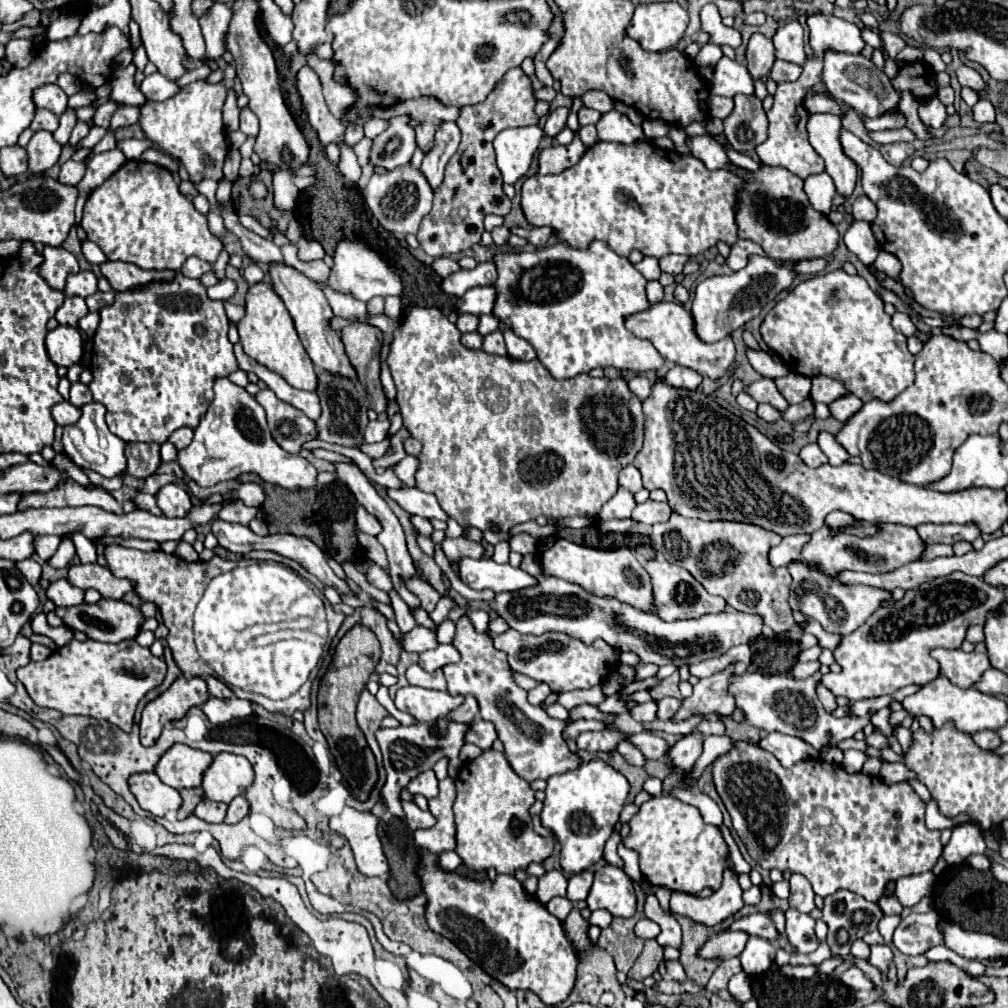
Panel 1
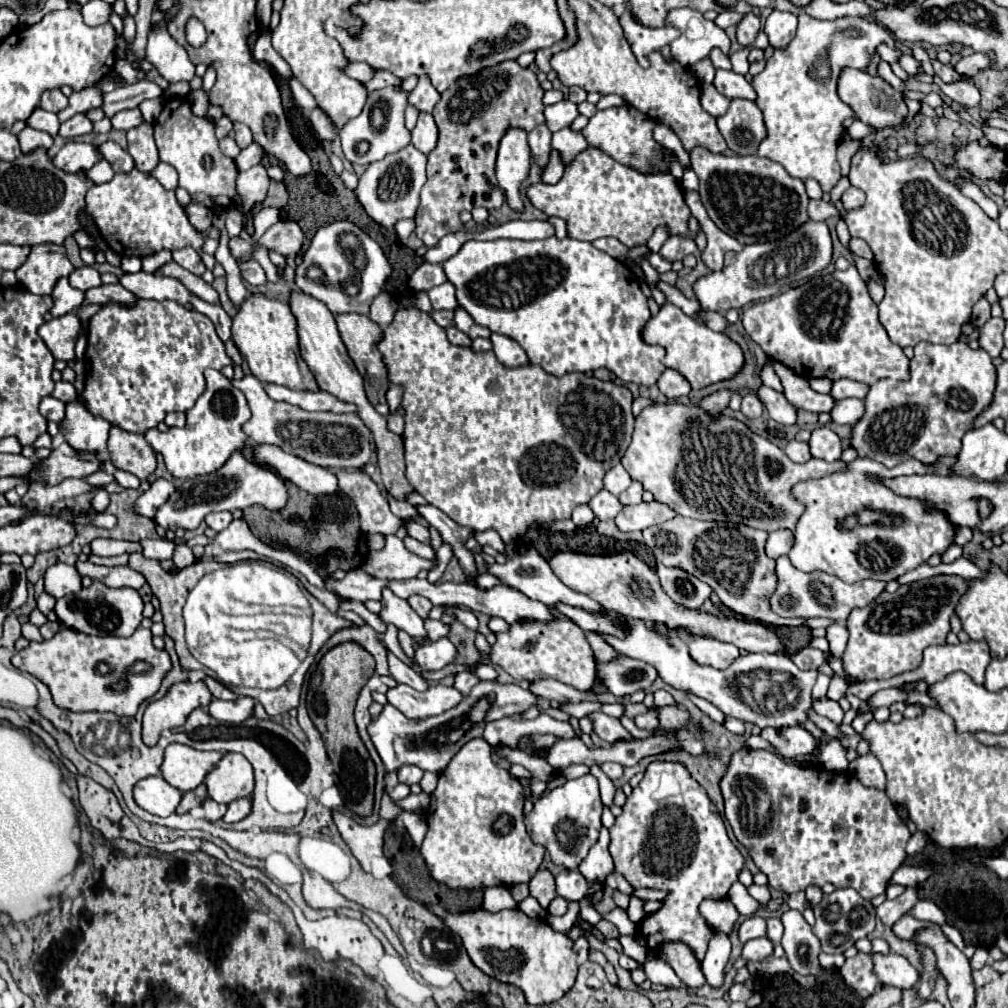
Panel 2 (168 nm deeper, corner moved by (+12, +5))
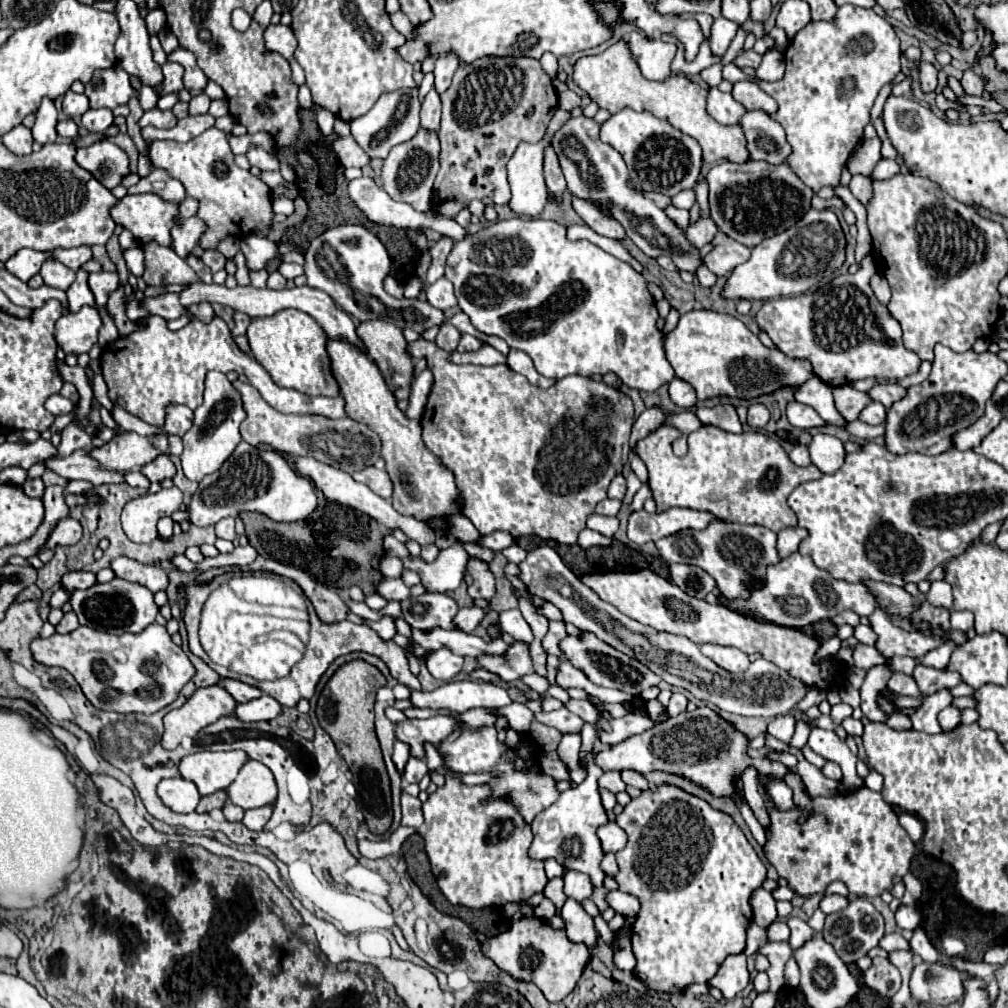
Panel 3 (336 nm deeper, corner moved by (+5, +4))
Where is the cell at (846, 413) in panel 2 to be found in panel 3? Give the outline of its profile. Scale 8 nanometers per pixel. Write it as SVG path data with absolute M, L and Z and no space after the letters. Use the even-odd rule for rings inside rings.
M871 402L871 406L863 408L863 414L859 414L859 420L865 424L883 424L885 412L887 408L881 402Z

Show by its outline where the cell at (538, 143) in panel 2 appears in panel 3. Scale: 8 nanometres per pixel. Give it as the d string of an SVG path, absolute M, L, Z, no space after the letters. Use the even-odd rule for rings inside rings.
M551 142L545 148L545 182L547 182L549 192L555 194L555 198L559 198L561 192L567 190L567 184L565 184L565 178L559 170L559 160L557 160L557 154L551 146Z

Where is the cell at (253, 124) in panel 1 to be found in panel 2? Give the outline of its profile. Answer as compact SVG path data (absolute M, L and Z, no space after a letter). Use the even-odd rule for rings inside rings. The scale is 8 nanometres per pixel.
M236 123L234 131L236 131L236 143L238 143L240 149L244 149L244 147L248 147L252 143L252 133L244 123Z

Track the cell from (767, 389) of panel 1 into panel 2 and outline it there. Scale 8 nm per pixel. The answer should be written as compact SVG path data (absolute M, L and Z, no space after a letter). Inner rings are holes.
M762 385L756 395L758 395L760 401L766 405L768 415L770 415L774 421L778 421L778 423L782 423L782 425L794 425L794 423L796 423L798 409L796 409L782 393L778 393L778 391L774 391L774 389Z

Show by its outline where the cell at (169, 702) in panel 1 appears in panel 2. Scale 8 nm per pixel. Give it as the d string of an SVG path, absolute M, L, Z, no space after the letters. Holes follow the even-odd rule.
M204 681L176 683L160 699L152 701L144 713L142 739L148 747L154 747L166 729L176 729L186 723L188 715L198 707L208 707L212 693Z

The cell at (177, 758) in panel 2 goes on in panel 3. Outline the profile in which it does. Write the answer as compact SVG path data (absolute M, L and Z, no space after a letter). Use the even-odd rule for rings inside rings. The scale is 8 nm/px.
M241 750L233 752L197 752L181 758L179 774L195 782L201 796L225 790L247 762L247 754Z

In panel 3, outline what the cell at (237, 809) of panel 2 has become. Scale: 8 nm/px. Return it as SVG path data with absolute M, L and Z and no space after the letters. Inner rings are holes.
M261 806L261 808L245 810L245 816L243 816L241 822L243 822L249 830L261 830L269 818L271 818L271 806Z

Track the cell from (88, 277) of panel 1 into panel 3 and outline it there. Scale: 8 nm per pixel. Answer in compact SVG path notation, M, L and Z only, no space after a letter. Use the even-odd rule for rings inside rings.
M97 272L97 274L89 274L89 288L95 294L95 302L97 306L107 304L109 294L119 286L119 274L117 272Z

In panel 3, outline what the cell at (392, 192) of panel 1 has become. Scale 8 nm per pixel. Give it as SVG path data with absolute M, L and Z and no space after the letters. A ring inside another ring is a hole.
M421 128L415 138L391 148L389 156L383 162L381 186L397 202L407 202L415 210L423 212L431 208L431 194L433 194L433 182L435 182L437 170L439 170L439 138L437 134Z

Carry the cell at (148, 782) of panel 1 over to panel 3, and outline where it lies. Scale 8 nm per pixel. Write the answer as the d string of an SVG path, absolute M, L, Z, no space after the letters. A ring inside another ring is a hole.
M167 778L157 786L157 796L175 814L189 814L199 804L201 796L193 782L183 778Z

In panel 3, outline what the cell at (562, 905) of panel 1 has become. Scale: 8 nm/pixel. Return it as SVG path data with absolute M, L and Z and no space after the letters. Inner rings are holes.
M567 898L567 902L561 908L561 918L567 924L567 936L571 942L583 942L589 948L595 946L597 930L593 926L593 918L583 910L579 902L573 898Z

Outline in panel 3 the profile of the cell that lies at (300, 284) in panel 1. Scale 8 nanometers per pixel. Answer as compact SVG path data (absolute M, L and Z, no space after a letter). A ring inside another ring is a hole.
M327 338L327 354L331 360L331 372L339 384L341 398L345 400L345 412L349 418L367 424L381 438L381 456L387 464L387 474L393 482L393 506L405 516L427 522L433 516L457 514L461 506L459 490L453 482L453 474L441 466L421 440L419 420L409 420L397 408L395 396L387 388L375 362L367 358L363 350L345 338Z

